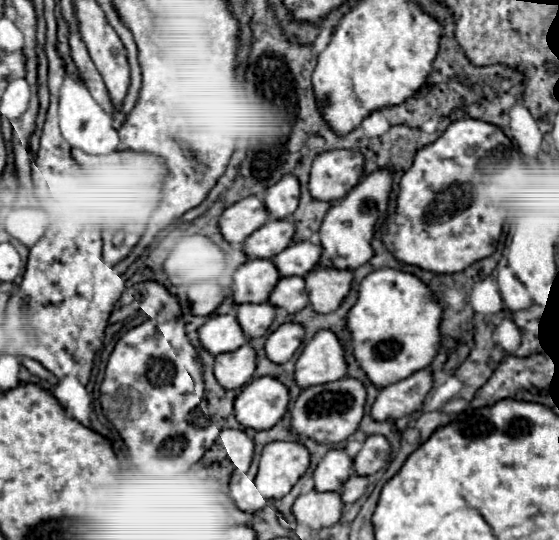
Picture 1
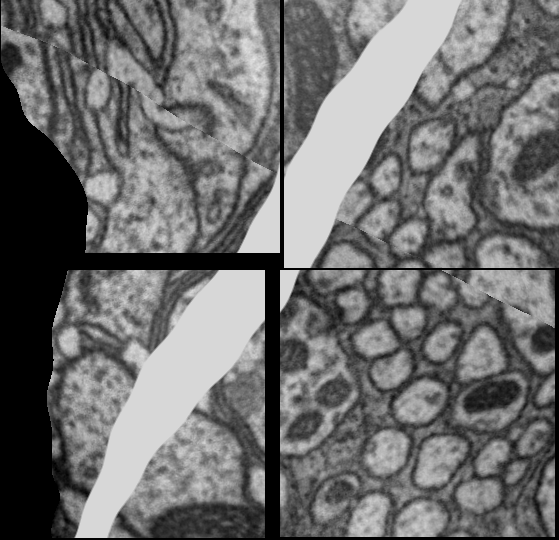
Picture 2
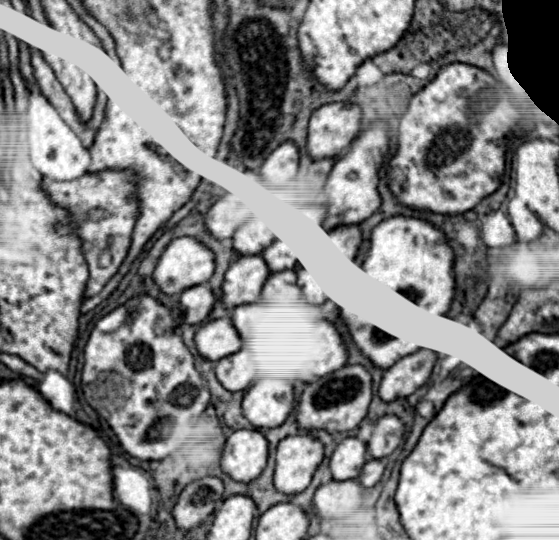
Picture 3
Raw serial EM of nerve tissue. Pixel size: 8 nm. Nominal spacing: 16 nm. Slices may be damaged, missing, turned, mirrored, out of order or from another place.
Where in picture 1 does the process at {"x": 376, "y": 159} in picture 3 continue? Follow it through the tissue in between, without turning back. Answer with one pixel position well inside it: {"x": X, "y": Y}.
{"x": 346, "y": 236}

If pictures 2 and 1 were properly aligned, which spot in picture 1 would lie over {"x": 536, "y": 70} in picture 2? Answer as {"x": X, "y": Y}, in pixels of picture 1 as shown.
{"x": 454, "y": 118}

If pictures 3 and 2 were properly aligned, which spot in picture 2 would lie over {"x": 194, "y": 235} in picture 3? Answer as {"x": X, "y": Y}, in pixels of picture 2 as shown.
{"x": 350, "y": 241}

